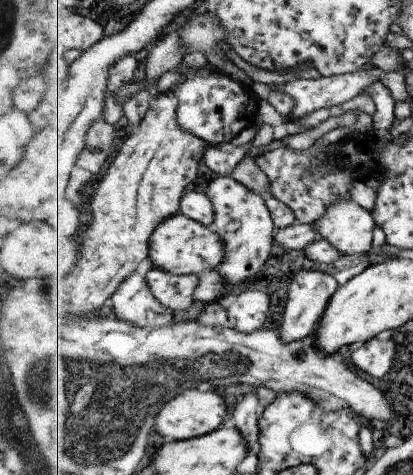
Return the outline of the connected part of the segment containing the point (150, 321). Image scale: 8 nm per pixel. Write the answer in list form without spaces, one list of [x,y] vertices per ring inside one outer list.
[[[134,272],[123,282],[114,292],[110,305],[119,320],[131,322],[137,328],[162,327],[173,323],[175,311],[163,306],[153,296],[143,272]]]

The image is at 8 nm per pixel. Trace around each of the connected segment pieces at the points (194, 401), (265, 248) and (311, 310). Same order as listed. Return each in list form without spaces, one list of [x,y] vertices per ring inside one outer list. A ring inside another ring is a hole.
[[[191,388],[167,402],[155,420],[155,430],[162,437],[169,436],[173,441],[184,441],[211,434],[217,428],[221,429],[225,416],[227,416],[227,404],[219,394],[215,394],[215,390]]]
[[[218,177],[213,180],[206,192],[215,208],[215,222],[211,228],[219,236],[223,236],[223,244],[226,244],[226,260],[215,268],[221,276],[225,276],[229,288],[227,293],[231,296],[241,296],[248,291],[248,284],[260,278],[267,271],[267,260],[271,258],[271,250],[275,243],[273,228],[274,217],[271,216],[267,206],[266,196],[261,192],[255,192],[241,184],[234,177]],[[231,222],[240,222],[240,227],[235,232],[229,232],[227,226]]]
[[[301,270],[289,292],[289,304],[287,304],[283,326],[281,326],[281,336],[287,342],[307,338],[324,316],[325,310],[329,307],[339,288],[337,280],[331,274],[317,272],[317,270]]]

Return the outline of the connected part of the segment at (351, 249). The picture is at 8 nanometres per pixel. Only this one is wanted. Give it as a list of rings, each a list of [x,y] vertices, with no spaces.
[[[351,198],[331,205],[317,223],[313,223],[322,239],[331,242],[343,255],[362,254],[374,246],[377,226],[371,211],[364,210]]]

